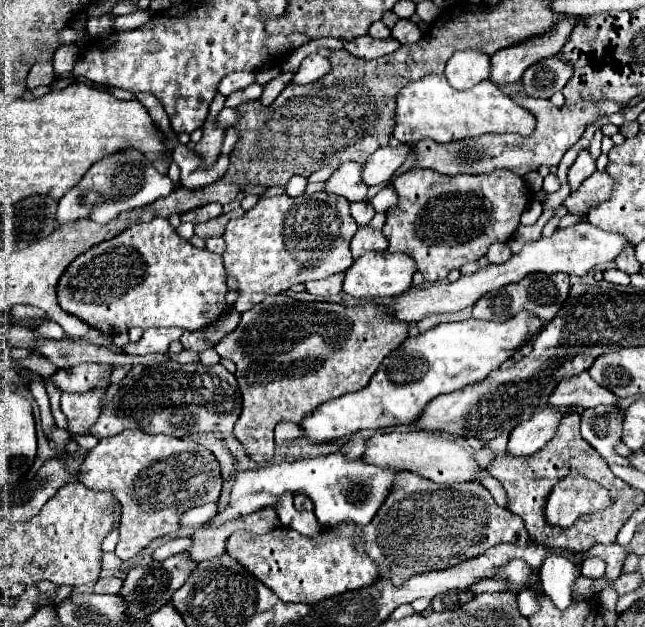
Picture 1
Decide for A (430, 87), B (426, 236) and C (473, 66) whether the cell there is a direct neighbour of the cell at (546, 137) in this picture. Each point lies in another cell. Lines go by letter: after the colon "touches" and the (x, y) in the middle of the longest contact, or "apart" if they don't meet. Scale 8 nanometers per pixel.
A: touches (488, 133)
B: touches (467, 173)
C: apart

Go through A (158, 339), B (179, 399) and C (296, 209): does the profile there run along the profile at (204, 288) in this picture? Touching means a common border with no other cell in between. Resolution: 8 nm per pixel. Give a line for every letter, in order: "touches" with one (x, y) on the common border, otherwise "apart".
A: touches (165, 326)
B: apart
C: touches (223, 266)

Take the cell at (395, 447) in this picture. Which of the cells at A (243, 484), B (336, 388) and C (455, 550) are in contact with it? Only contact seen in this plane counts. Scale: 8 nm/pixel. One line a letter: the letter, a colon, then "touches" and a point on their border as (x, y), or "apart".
A: touches (380, 465)
B: apart
C: touches (436, 481)

